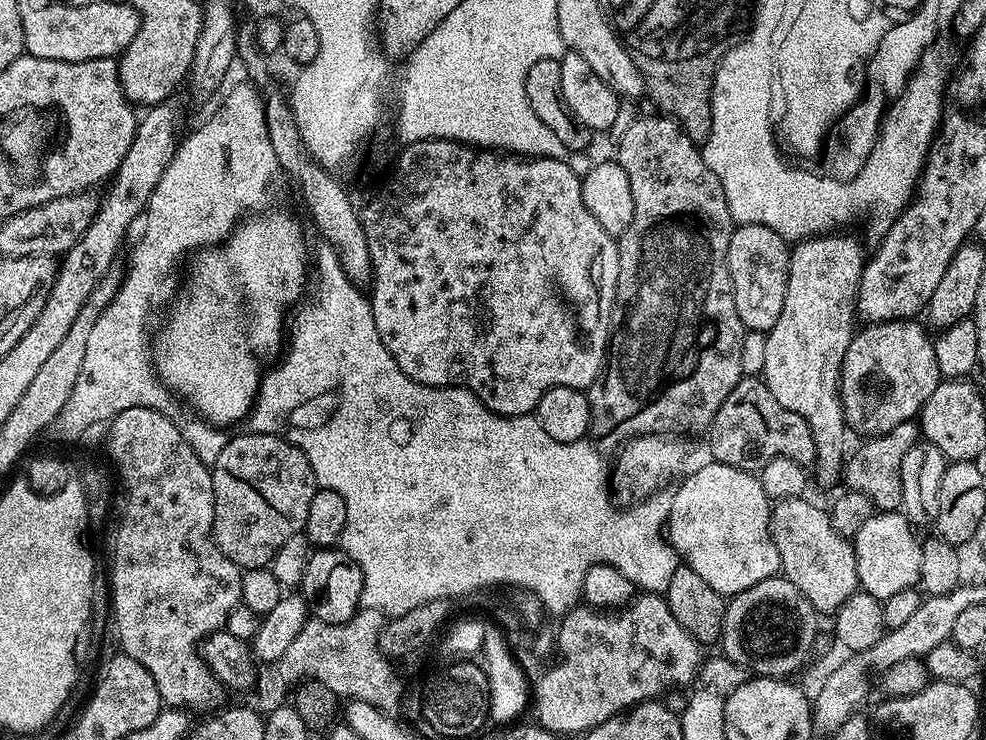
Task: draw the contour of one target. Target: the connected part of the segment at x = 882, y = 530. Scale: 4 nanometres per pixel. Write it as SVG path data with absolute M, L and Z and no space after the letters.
M877 511L858 530L854 538L856 561L858 562L858 578L860 588L868 592L876 600L884 601L890 594L898 594L898 590L916 588L920 583L920 567L922 566L921 541L916 540L913 525L903 512Z

